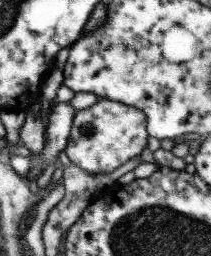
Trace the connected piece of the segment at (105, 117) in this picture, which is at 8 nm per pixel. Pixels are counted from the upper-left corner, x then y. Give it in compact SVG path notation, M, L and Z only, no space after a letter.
M99 97L91 107L76 110L72 124L64 151L71 162L92 175L110 173L148 147L147 116L143 110L119 101Z

